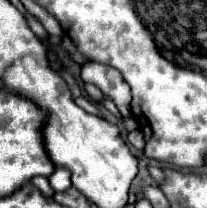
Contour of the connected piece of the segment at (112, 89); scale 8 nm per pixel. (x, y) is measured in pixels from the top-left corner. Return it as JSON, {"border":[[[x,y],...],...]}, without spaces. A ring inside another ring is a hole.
{"border":[[[87,61],[81,65],[81,79],[83,83],[97,85],[107,97],[111,97],[123,117],[131,115],[131,109],[129,109],[131,91],[117,69],[97,63],[97,61]]]}

